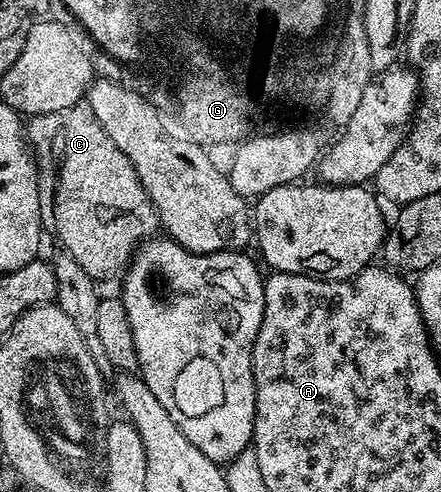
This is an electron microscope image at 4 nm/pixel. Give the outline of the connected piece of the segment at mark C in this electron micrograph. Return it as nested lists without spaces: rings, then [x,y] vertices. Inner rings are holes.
[[[85,103],[65,107],[65,111],[34,114],[26,122],[25,136],[39,167],[39,199],[49,206],[50,220],[51,217],[55,220],[55,233],[63,244],[60,245],[62,252],[77,259],[81,271],[97,283],[110,277],[118,278],[130,266],[140,244],[152,240],[161,229],[159,212],[153,207],[133,163],[129,163],[125,151],[109,139],[105,127],[97,123],[93,107]]]

